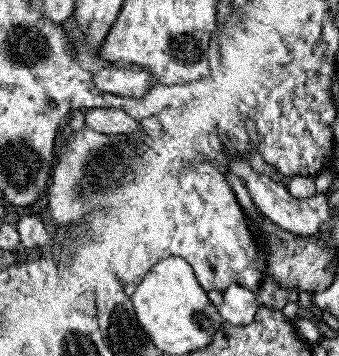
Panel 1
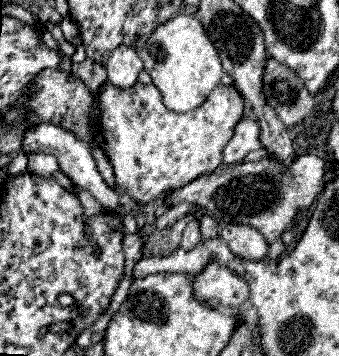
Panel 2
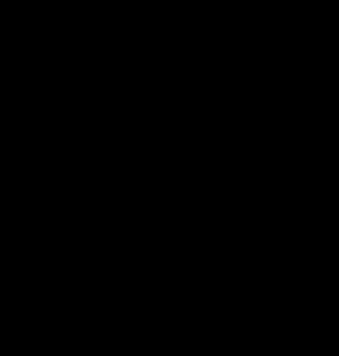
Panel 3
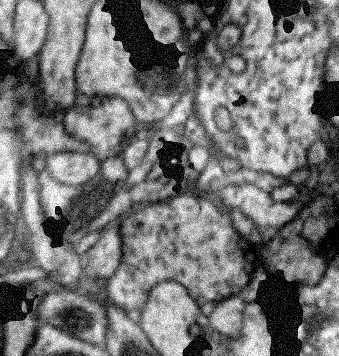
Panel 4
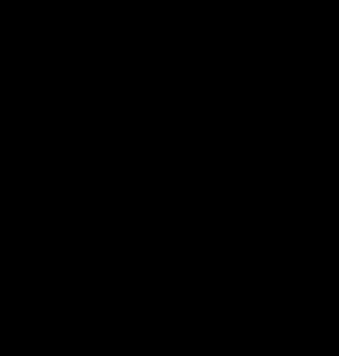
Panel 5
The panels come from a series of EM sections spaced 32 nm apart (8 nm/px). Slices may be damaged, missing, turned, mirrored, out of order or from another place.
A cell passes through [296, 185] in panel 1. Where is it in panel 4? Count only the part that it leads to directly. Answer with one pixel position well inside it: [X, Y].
[286, 192]

